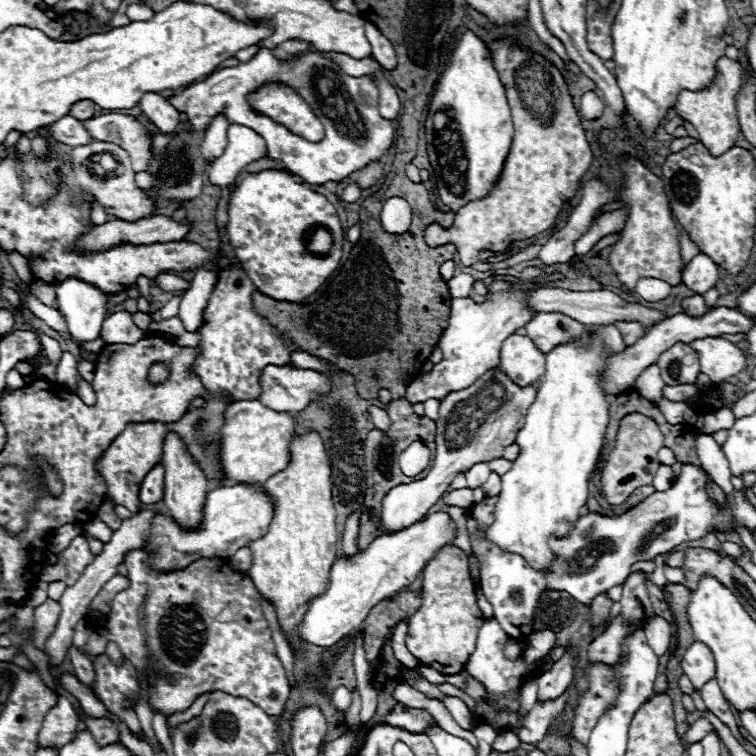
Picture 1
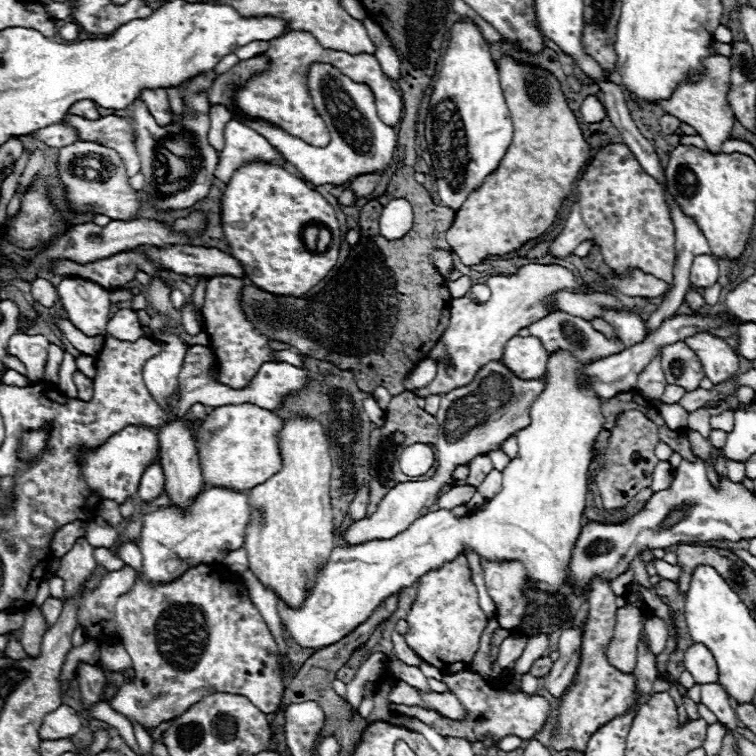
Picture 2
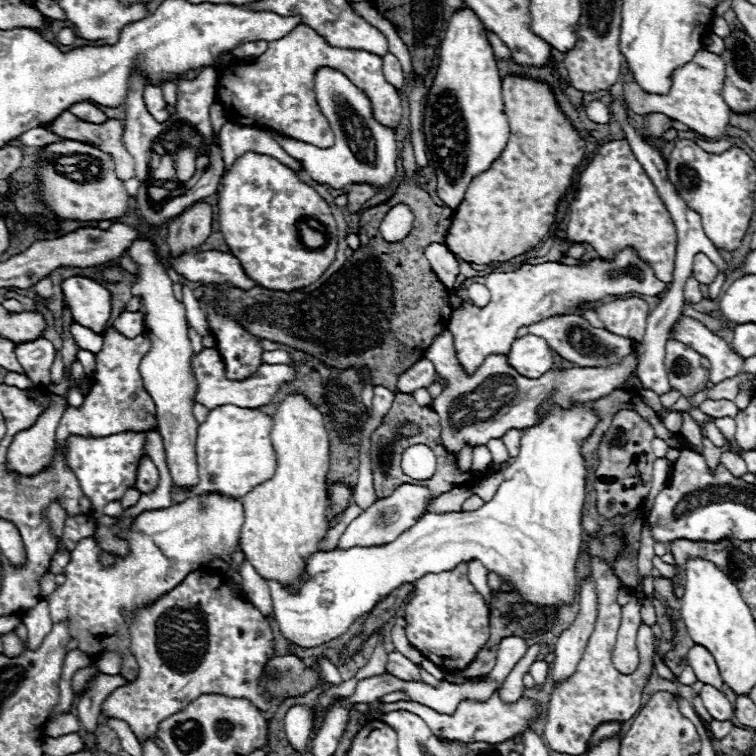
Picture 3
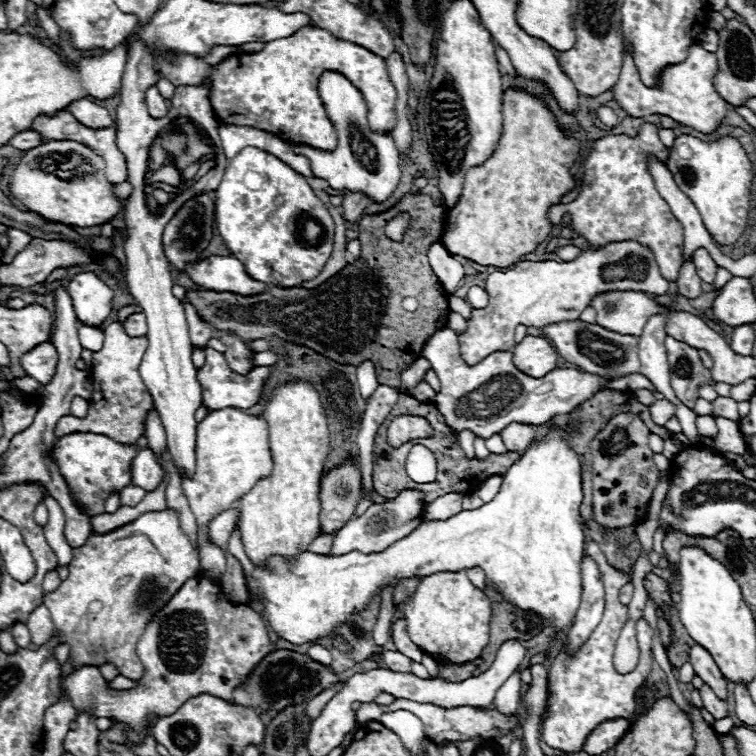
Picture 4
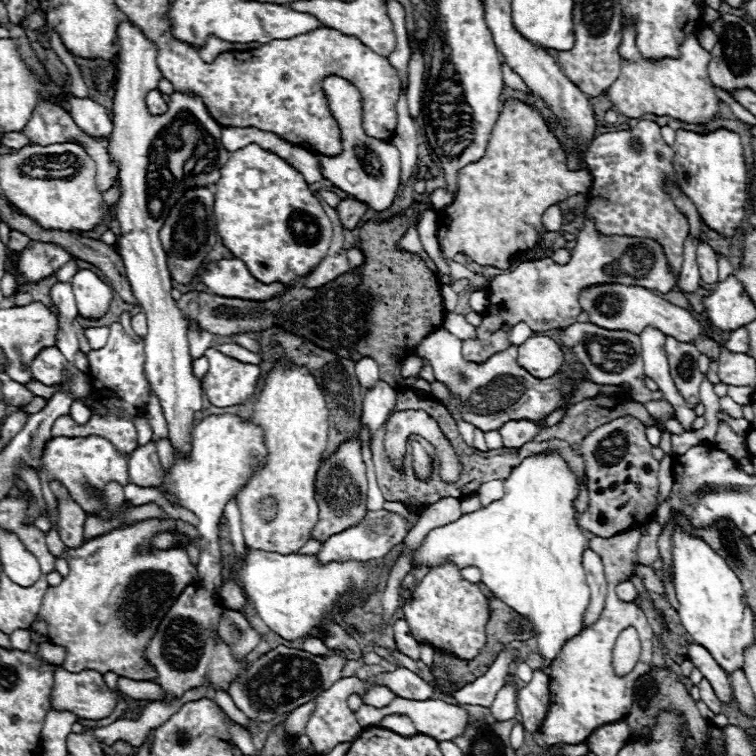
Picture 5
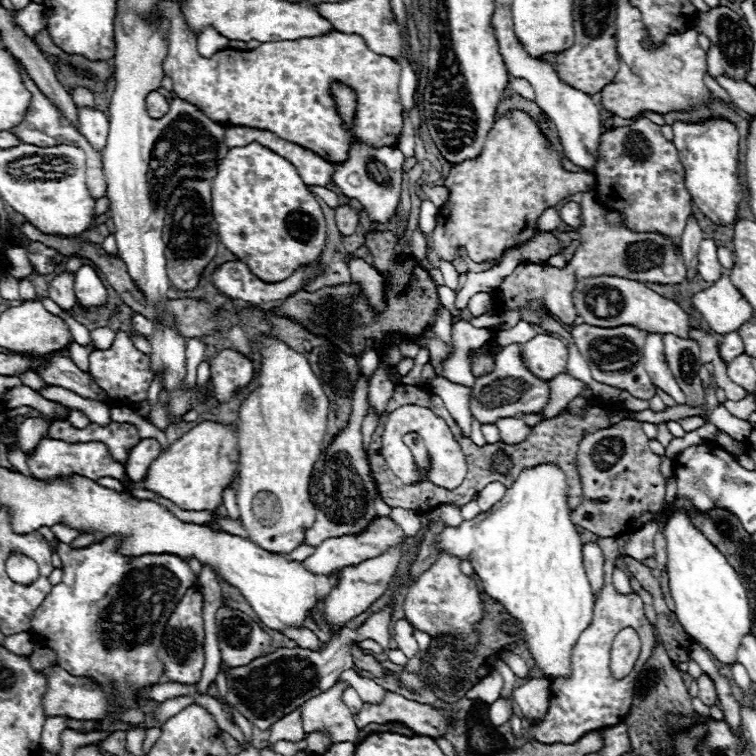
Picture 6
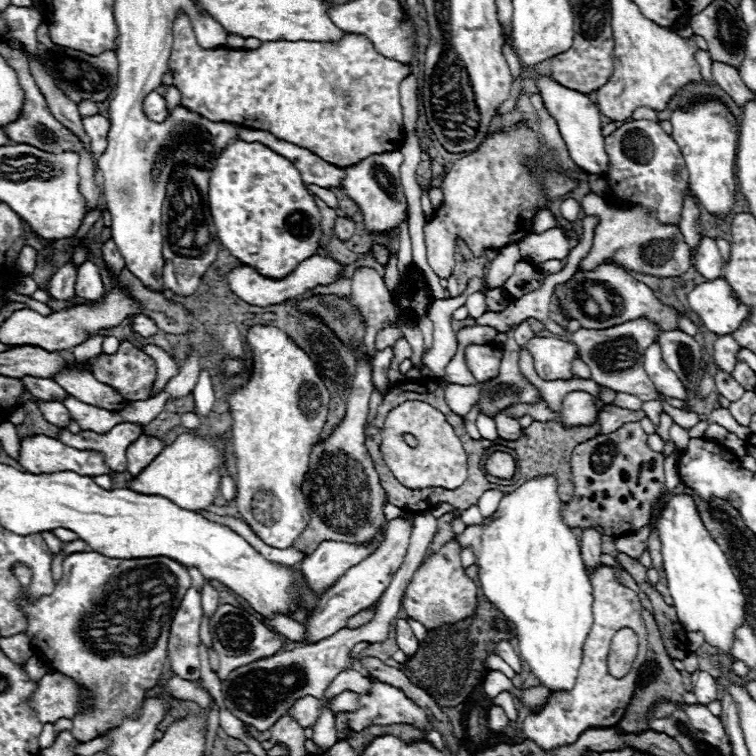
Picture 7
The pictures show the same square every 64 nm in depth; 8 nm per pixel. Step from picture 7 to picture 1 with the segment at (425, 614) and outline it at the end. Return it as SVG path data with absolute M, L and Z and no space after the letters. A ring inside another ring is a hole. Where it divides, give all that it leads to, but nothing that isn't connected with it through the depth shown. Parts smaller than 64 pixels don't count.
M442 548L422 572L420 596L420 608L408 618L408 650L420 666L434 668L442 674L462 672L476 650L478 630L484 624L484 616L476 604L476 586L468 570L468 556L460 548Z

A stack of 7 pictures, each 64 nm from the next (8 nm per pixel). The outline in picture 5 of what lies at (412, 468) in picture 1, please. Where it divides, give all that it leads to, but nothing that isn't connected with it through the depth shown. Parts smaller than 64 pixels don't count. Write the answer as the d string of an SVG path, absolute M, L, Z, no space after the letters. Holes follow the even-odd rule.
M420 444L414 446L412 450L412 456L414 456L414 472L418 478L428 478L432 474L432 458L422 450Z

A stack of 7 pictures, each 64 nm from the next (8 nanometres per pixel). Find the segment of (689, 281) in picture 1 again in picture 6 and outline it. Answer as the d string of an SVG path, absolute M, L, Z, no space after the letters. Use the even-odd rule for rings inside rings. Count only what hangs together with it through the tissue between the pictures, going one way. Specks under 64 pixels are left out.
M702 240L700 250L698 250L698 274L706 282L716 282L722 276L722 266L718 262L716 254L716 244L714 240Z

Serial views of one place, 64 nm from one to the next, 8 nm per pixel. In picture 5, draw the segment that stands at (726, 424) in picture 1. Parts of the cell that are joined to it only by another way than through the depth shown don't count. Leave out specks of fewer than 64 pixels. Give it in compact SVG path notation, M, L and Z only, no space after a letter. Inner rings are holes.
M724 422L718 424L718 434L714 438L714 446L718 450L724 450L726 454L730 454L732 458L744 458L748 456L748 448L746 448L746 440L736 436Z

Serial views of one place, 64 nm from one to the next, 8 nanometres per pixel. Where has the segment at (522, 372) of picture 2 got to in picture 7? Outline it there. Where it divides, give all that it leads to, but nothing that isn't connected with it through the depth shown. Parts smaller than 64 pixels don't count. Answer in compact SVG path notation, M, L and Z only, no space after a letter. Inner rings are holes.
M536 336L526 344L526 350L534 358L534 368L542 380L570 380L576 378L572 372L572 362L580 356L576 344Z

